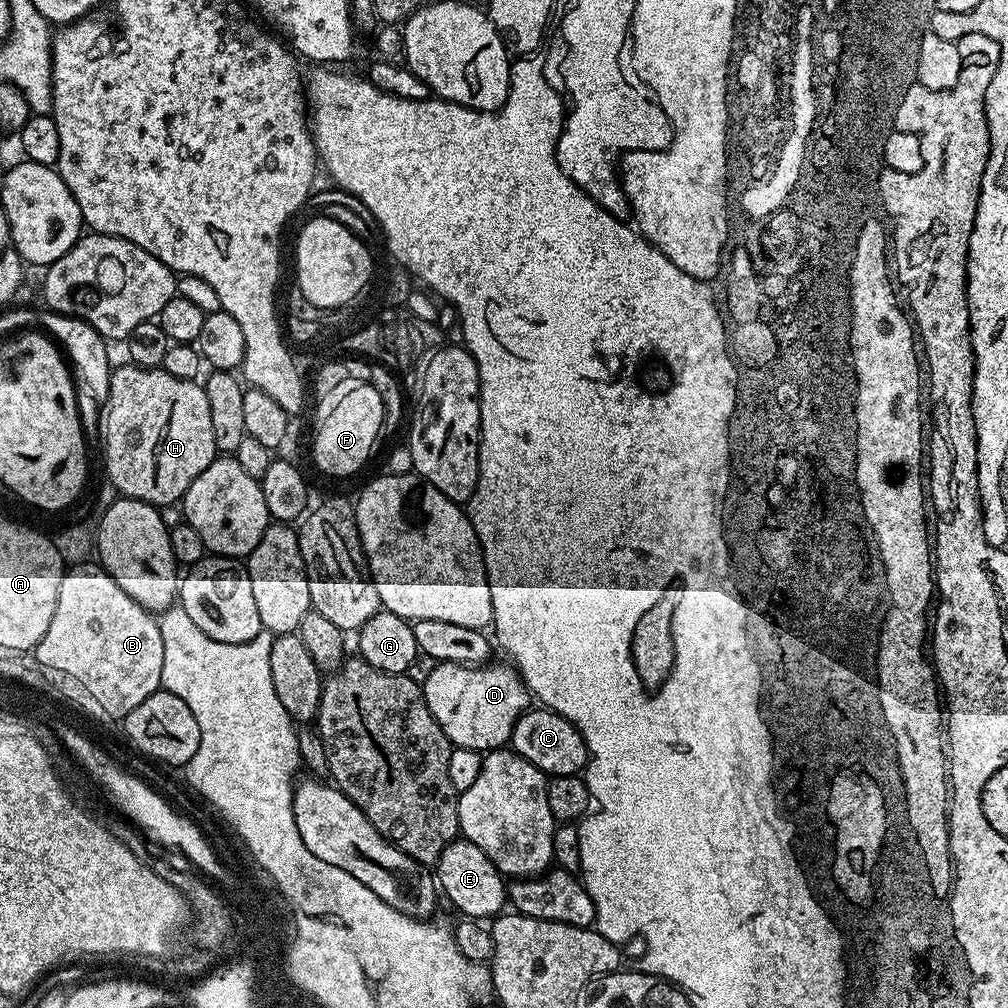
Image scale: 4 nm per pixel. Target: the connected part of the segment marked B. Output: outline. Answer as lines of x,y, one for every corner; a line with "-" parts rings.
88,567
65,571
54,618
37,642
34,657
41,666
63,669
83,681
109,718
123,718
161,687
164,643
160,621
126,594
103,567

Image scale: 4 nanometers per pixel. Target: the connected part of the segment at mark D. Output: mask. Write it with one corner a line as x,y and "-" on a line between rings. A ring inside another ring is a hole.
489,662
479,666
466,664
442,664
437,663
436,668
428,677
423,677
422,687
426,706
430,706
430,714
442,726
448,741
458,748
469,748
481,754
487,754
495,749
503,748
512,739
512,731
515,723
521,715
530,708
530,693
528,687
520,679
519,672
511,663
496,664

